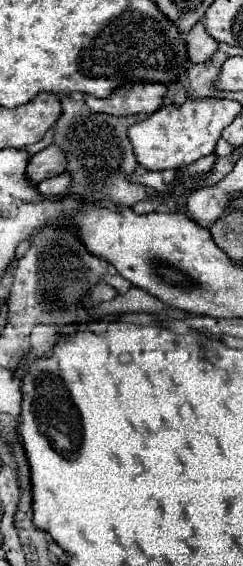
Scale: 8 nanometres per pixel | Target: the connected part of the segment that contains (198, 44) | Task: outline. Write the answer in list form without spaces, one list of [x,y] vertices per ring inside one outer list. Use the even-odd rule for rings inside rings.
[[[198,22],[188,34],[186,34],[186,42],[188,42],[188,58],[190,62],[198,64],[198,62],[206,62],[218,48],[218,42],[212,40],[210,34],[204,32],[202,22]]]

